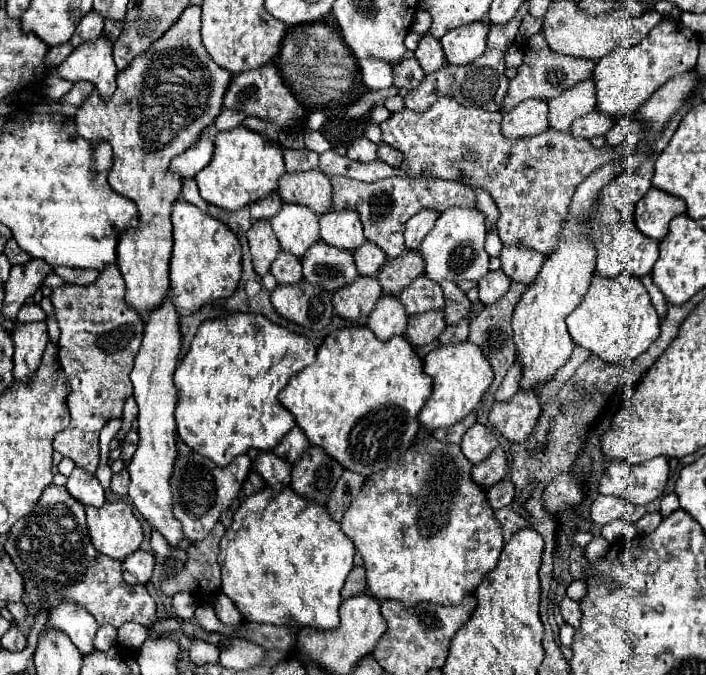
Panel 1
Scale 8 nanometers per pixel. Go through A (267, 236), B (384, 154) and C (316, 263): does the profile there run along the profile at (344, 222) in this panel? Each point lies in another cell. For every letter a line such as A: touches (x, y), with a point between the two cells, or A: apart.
A: apart
B: apart
C: touches (334, 245)

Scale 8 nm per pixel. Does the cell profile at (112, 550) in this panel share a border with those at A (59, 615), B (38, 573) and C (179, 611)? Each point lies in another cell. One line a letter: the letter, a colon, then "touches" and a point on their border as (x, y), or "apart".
A: apart
B: touches (92, 541)
C: apart

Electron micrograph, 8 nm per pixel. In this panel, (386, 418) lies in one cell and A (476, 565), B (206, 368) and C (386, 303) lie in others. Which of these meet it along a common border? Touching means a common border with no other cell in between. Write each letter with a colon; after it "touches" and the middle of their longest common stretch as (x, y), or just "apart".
A: touches (394, 461)
B: touches (286, 385)
C: touches (380, 337)

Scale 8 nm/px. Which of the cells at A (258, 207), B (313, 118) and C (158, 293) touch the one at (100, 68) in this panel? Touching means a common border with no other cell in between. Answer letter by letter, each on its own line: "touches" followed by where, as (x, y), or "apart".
A: apart
B: apart
C: touches (112, 93)

